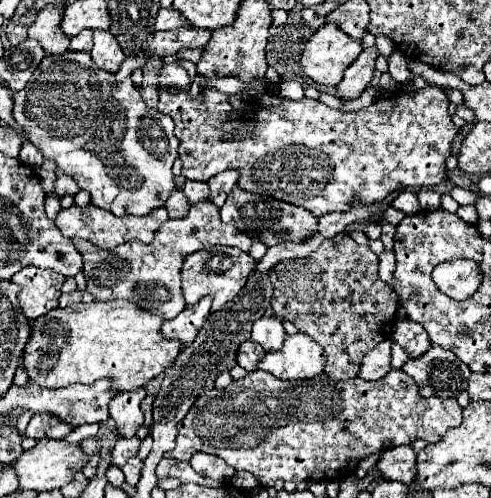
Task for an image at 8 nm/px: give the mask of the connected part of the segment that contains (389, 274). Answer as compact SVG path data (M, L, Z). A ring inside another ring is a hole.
M384 251L380 257L380 279L392 287L394 283L394 267L396 267L396 259L392 251Z

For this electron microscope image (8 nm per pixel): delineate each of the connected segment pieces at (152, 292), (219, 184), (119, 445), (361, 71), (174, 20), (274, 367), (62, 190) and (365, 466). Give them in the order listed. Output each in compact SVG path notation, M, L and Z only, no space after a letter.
M212 201L194 203L190 205L190 211L184 219L168 219L168 223L162 223L150 245L128 241L114 249L100 249L86 239L72 239L72 243L84 257L82 273L88 281L86 291L94 295L96 301L126 299L148 313L160 315L162 319L174 319L186 307L180 289L180 267L186 255L216 245L230 245L248 253L252 245L252 239L248 235L240 233L232 225L224 225L218 211L220 209Z
M224 171L224 173L218 173L218 175L214 175L212 179L208 179L208 185L210 185L210 197L208 197L208 199L214 199L214 197L220 195L222 191L224 191L224 193L232 191L232 187L234 187L236 181L238 181L236 175L238 175L236 171Z
M132 437L132 439L118 439L114 449L112 449L112 463L116 467L124 467L124 463L134 457L138 453L138 447L140 447L140 439L138 437Z
M364 49L360 57L346 69L344 79L336 85L336 97L344 101L352 101L362 95L362 91L370 85L374 77L374 61L378 57L378 49Z
M170 7L170 9L160 9L160 11L158 11L154 29L156 29L156 31L168 31L168 29L184 27L184 25L186 25L184 17L182 17L178 11L174 11L174 9Z
M288 335L280 351L270 351L258 363L258 369L272 373L278 379L312 379L324 373L326 353L308 335Z
M58 173L58 179L56 179L56 197L62 199L64 195L76 195L80 191L80 187L64 173Z
M370 455L370 457L362 459L360 465L358 465L358 469L356 469L356 475L358 475L358 477L366 477L366 475L376 467L376 461L378 461L378 459L380 459L380 455Z

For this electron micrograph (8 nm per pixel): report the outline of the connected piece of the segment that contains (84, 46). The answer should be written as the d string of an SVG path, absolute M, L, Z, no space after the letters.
M84 29L70 41L72 51L90 51L92 49L92 29Z

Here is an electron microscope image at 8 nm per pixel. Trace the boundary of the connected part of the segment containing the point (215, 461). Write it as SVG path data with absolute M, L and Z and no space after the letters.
M196 453L190 459L190 465L194 467L196 473L200 473L202 477L210 477L214 481L228 481L236 473L232 467L224 463L224 459L216 455L208 455L208 453Z

